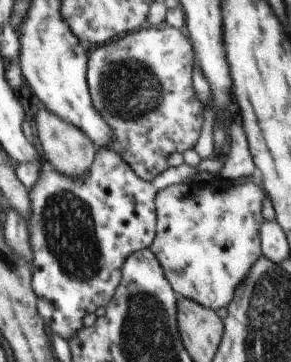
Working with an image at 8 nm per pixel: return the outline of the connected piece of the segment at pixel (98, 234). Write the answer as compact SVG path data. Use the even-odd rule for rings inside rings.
M108 149L96 151L85 179L65 177L51 163L40 165L37 181L27 190L29 198L28 240L31 252L31 282L38 296L38 313L43 321L67 341L73 333L81 329L81 317L93 313L99 305L107 305L114 296L115 289L122 283L122 267L132 253L147 249L155 237L156 213L154 197L157 191L169 184L192 182L197 175L197 167L180 164L167 168L151 181L143 181L123 161L121 155Z

